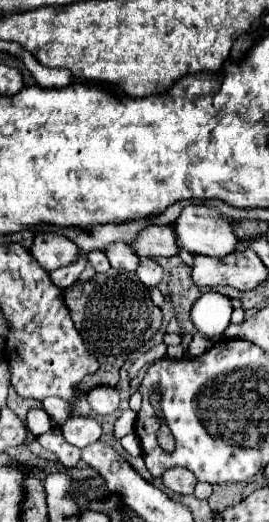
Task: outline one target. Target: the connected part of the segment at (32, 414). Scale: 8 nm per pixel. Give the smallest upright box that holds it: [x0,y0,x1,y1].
[25,408,51,436]

